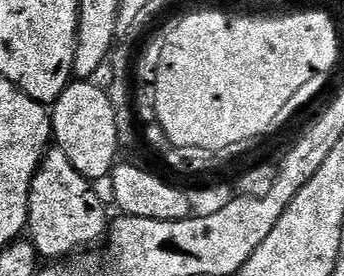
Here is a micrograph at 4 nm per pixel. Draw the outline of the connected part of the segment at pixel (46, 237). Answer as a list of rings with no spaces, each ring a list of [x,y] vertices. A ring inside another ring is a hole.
[[[61,149],[45,150],[29,192],[27,237],[37,248],[38,258],[69,259],[76,254],[73,253],[76,249],[85,249],[106,236],[111,221],[105,218],[105,205],[93,189],[96,189],[94,182],[79,175]]]

